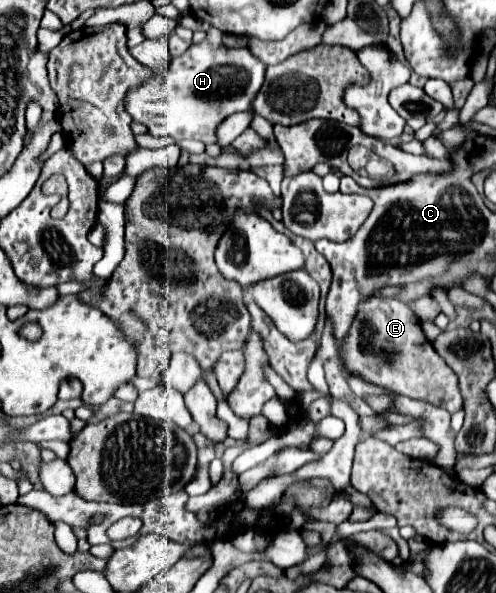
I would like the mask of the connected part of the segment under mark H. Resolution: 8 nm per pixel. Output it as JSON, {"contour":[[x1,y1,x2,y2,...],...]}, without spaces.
{"contour":[[210,29,206,39,198,45,190,45,186,53,174,57,170,69,164,73,154,73,152,79,126,97,126,109,134,121,140,121,148,127,148,133,162,137,168,135,172,139,198,139,202,143,216,143,216,129,218,125,232,113,250,109,258,89,264,83,266,65,256,59,248,49,230,49,222,43,222,33,218,29]]}

